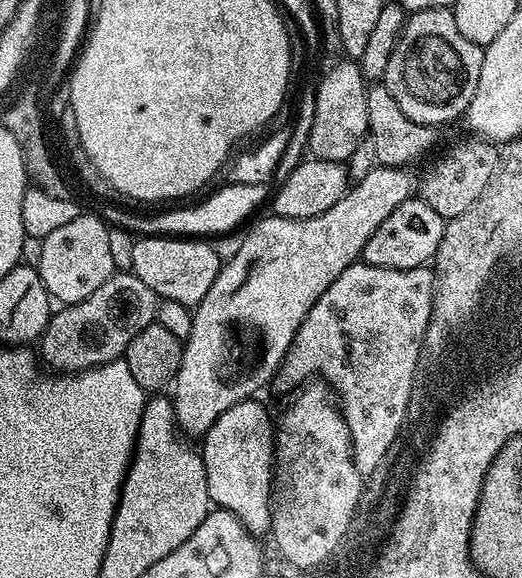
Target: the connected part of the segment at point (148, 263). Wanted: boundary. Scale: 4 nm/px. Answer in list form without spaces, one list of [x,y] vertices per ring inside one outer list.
[[[139,236],[135,245],[132,247],[132,271],[152,291],[158,294],[159,298],[184,303],[191,307],[197,307],[208,295],[208,287],[216,283],[216,275],[222,270],[223,258],[218,258],[218,253],[209,245],[206,239],[175,239],[173,236]]]

